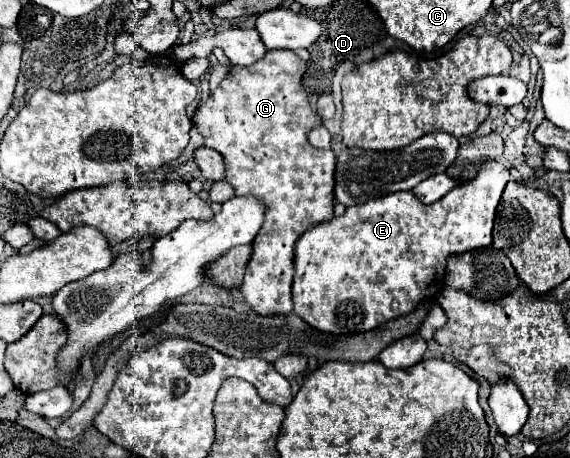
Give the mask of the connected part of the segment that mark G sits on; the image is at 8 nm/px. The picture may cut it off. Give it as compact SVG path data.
M269 50L253 66L231 66L221 84L195 110L191 122L205 140L205 146L223 154L225 182L235 190L235 196L253 196L265 206L265 220L259 236L253 240L253 254L247 264L241 294L247 304L267 314L289 314L293 310L291 282L293 282L293 246L297 238L311 226L331 220L335 208L335 164L333 150L321 150L309 144L307 134L321 126L321 118L311 110L307 92L303 88L303 74L307 64L293 50Z

